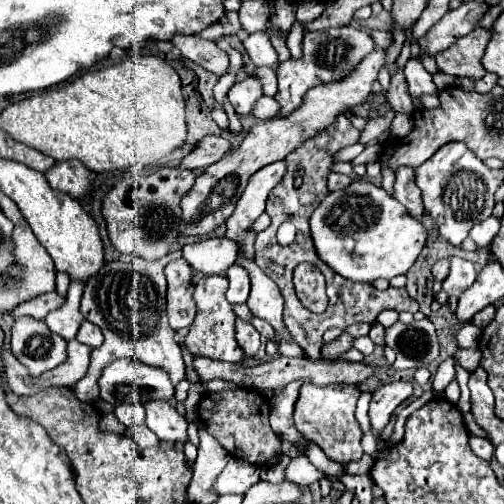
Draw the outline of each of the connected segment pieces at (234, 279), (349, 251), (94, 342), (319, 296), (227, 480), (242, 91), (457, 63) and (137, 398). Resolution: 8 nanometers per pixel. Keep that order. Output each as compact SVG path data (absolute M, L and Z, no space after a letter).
M232 264L228 268L226 276L230 278L230 286L228 286L228 292L226 292L228 302L232 306L244 304L248 300L248 294L250 294L250 278L248 278L248 272L242 266Z
M356 180L344 190L326 194L310 216L310 232L318 258L336 274L350 278L352 282L374 282L378 278L390 280L398 274L406 274L426 244L426 230L422 222L412 218L398 200L368 180Z
M84 320L80 324L80 330L76 334L76 340L82 342L82 344L88 344L88 346L94 346L98 348L102 342L104 342L104 336L102 336L102 330L98 330L98 326L94 326L92 322Z
M300 264L294 270L294 286L300 302L308 310L324 312L328 306L328 296L326 296L326 284L324 276L316 266L310 264Z
M230 458L226 468L220 472L214 490L218 494L244 494L250 486L254 486L260 480L260 468L240 460L240 458Z
M252 74L242 82L236 82L228 90L228 100L234 106L234 110L242 116L248 116L250 110L254 108L256 100L262 96L262 82Z
M482 26L474 28L470 34L454 42L450 48L436 54L438 70L452 76L470 76L476 80L482 78L486 74L482 66L482 54L490 38L492 38L492 30L486 30Z
M120 358L120 360L114 360L112 364L108 364L102 370L98 386L100 386L100 398L114 406L124 404L124 402L146 404L150 400L174 400L174 392L176 392L166 370L158 370L156 366L132 362L130 358Z

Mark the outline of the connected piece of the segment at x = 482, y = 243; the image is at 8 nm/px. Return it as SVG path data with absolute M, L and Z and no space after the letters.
M486 218L478 226L474 226L474 230L470 230L470 238L476 242L478 248L488 248L492 244L492 240L496 238L498 230L500 230L500 220Z

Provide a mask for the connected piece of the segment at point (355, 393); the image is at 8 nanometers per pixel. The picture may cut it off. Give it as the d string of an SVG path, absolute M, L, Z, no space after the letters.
M302 384L300 398L296 402L294 420L296 428L312 442L316 442L328 458L336 462L352 462L362 458L362 446L360 446L360 426L354 418L356 402L358 402L360 390L354 384L332 384L318 388L314 384Z

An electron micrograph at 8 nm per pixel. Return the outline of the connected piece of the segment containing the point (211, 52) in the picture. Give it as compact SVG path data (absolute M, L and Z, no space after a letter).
M176 34L172 38L172 44L180 50L180 54L202 68L222 76L228 70L228 54L214 42L214 40L204 40L198 34L194 36L184 36Z

